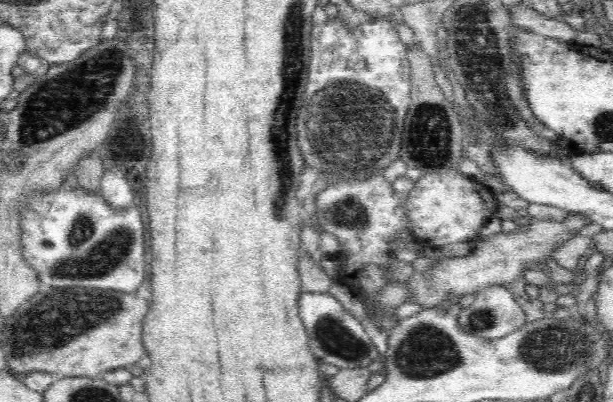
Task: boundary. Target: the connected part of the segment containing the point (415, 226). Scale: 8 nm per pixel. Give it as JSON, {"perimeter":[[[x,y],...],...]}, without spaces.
{"perimeter":[[[459,168],[431,172],[421,176],[404,202],[407,217],[409,217],[411,234],[421,245],[429,247],[445,246],[445,244],[453,244],[453,242],[473,242],[478,238],[483,224],[487,224],[494,217],[493,214],[497,212],[497,208],[501,205],[487,187],[483,187],[481,183],[463,175]]]}

